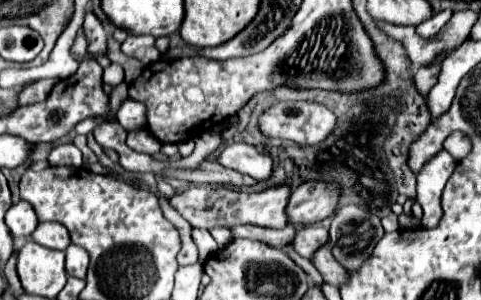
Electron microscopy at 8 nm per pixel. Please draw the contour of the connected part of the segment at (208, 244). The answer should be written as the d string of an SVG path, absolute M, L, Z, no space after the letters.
M193 229L193 241L195 241L195 245L197 245L197 249L199 249L199 259L201 261L207 261L209 259L209 255L213 255L213 251L217 251L219 247L217 247L217 243L215 243L215 239L211 237L211 233L209 231L203 231L203 229Z

